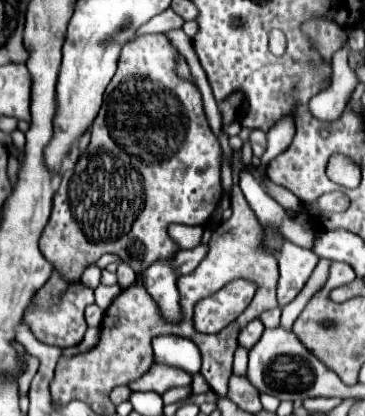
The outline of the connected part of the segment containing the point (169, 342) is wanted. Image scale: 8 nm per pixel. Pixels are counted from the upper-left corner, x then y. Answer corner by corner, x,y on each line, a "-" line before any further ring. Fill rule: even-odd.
158,335
152,339
152,349
156,363
180,367
192,375
200,371
202,355
196,343
192,343
190,339
176,335

